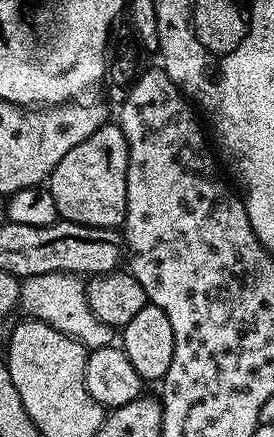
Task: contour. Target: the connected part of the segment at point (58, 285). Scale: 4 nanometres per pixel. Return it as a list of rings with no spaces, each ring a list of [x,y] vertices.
[[[55,272],[29,276],[21,283],[19,311],[25,317],[54,326],[66,336],[75,336],[78,343],[91,350],[106,348],[113,343],[114,330],[102,322],[90,308],[85,281],[74,272]]]

